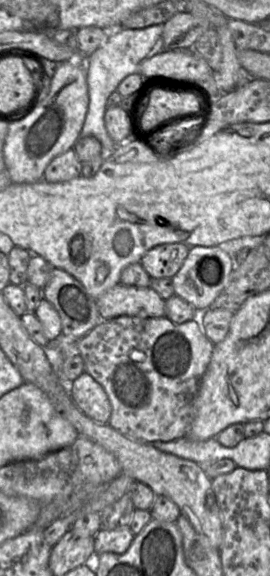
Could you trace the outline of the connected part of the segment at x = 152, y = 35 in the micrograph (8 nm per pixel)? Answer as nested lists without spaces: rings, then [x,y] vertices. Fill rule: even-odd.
[[[153,25],[143,29],[123,29],[110,33],[106,42],[88,57],[87,87],[89,104],[80,137],[93,136],[97,138],[104,152],[114,152],[117,143],[109,136],[104,122],[106,102],[109,95],[115,91],[120,82],[130,74],[139,73],[139,64],[147,58],[152,49],[161,45],[163,25]]]

